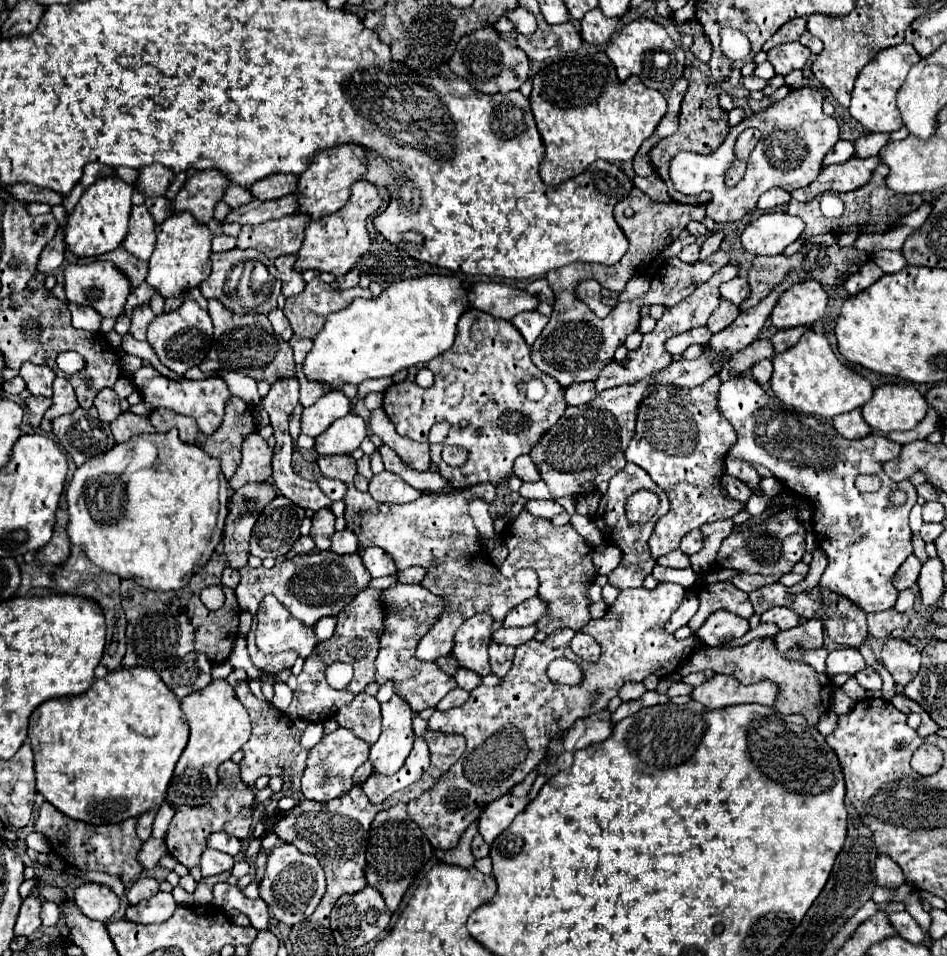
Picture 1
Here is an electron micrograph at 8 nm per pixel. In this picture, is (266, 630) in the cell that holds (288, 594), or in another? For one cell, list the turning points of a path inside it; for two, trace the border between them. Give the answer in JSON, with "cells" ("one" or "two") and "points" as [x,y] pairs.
{"cells":"two","points":[[256,614],[261,600],[265,596],[273,595],[301,622],[315,625]]}

